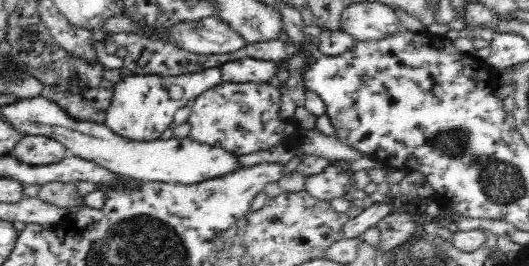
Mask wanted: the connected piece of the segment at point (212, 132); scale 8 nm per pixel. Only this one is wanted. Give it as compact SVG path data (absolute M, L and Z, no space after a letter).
M222 82L209 90L205 90L194 101L190 103L191 112L188 123L191 125L189 138L208 144L209 146L221 147L235 155L251 154L259 150L269 150L277 143L284 142L292 125L284 122L279 117L281 110L281 92L269 82Z

